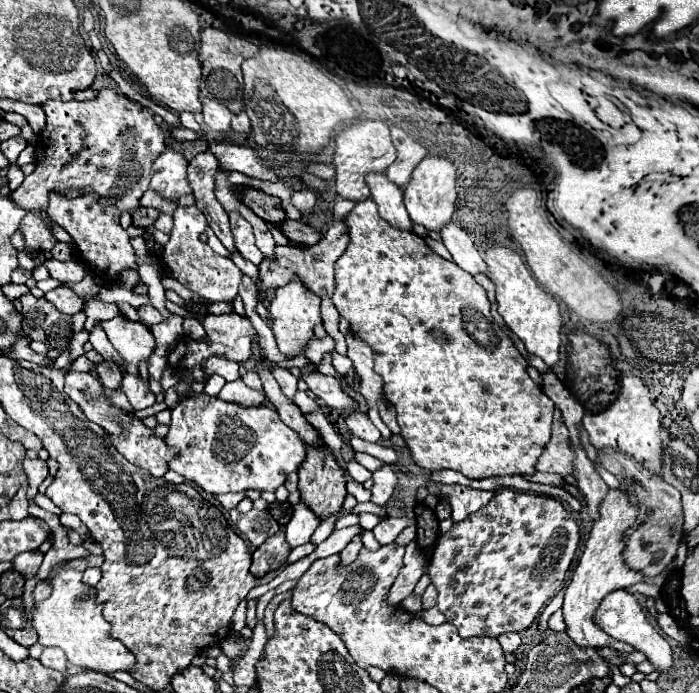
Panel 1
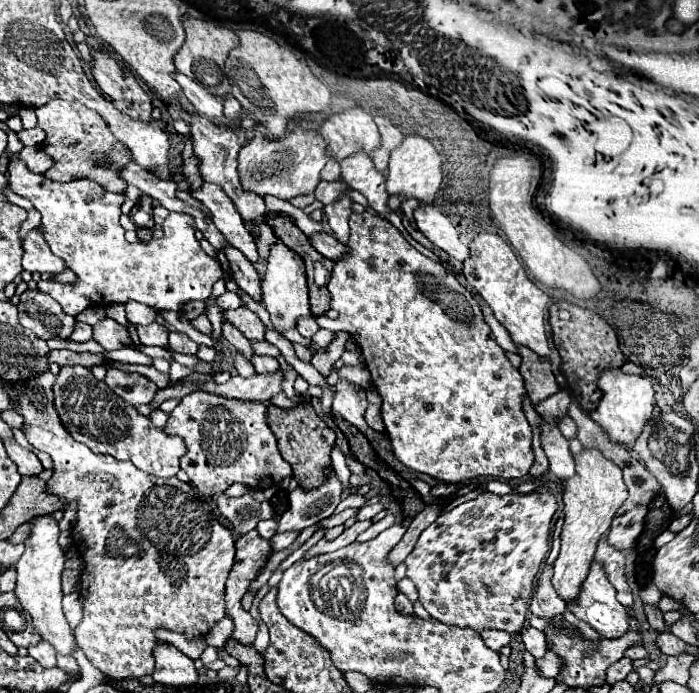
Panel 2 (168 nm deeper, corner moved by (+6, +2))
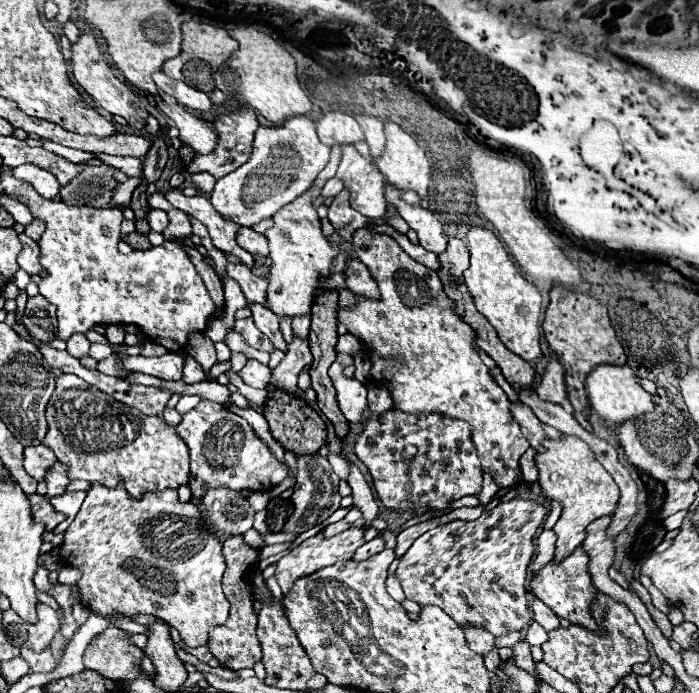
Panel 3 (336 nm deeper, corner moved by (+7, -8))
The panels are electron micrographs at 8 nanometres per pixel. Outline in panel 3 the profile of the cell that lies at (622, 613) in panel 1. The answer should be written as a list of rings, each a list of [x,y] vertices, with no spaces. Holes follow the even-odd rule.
[[[577,547],[577,551],[567,555],[563,561],[551,559],[541,571],[537,571],[533,575],[531,591],[555,615],[559,615],[559,617],[563,617],[563,619],[567,619],[571,623],[579,623],[583,627],[589,627],[589,631],[599,631],[597,623],[593,621],[591,613],[589,613],[589,605],[595,599],[595,587],[591,583],[591,575],[587,573],[587,563],[589,563],[589,557],[585,555],[583,547]]]

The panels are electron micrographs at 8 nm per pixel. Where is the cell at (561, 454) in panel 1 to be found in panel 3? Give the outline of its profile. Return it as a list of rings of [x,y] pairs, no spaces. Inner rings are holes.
[[[551,355],[551,361],[545,369],[545,375],[541,377],[541,381],[537,383],[535,391],[539,393],[541,399],[551,401],[551,403],[559,403],[563,405],[567,401],[567,389],[565,389],[565,381],[563,381],[563,365],[559,363],[557,355]]]

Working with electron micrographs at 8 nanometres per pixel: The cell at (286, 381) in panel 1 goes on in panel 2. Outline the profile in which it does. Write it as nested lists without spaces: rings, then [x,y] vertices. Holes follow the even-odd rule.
[[[254,355],[252,359],[254,367],[256,367],[256,373],[278,373],[280,371],[280,365],[274,357],[260,357],[260,355]]]

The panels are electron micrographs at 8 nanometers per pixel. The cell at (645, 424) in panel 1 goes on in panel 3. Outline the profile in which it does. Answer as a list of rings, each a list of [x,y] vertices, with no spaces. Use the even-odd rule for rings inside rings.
[[[597,365],[591,375],[585,379],[585,389],[589,397],[589,405],[593,413],[607,425],[613,427],[617,423],[623,423],[625,419],[637,417],[641,413],[647,413],[655,409],[653,395],[649,395],[641,385],[639,377],[633,373],[629,365]]]

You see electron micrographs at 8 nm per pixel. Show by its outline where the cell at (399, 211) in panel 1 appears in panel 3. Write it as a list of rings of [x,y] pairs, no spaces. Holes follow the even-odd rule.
[[[341,145],[341,163],[337,177],[351,191],[351,205],[365,217],[379,219],[387,211],[385,203],[385,179],[377,171],[377,165],[365,159],[353,145]]]

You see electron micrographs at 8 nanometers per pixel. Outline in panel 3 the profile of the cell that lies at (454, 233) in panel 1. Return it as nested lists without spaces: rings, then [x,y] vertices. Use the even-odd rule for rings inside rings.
[[[385,185],[385,199],[389,205],[393,205],[397,209],[397,213],[407,221],[409,229],[413,229],[419,235],[419,245],[427,251],[433,253],[441,253],[447,247],[447,237],[445,231],[441,227],[441,223],[437,221],[437,217],[429,211],[423,209],[421,205],[409,205],[401,199],[401,191],[397,191],[397,187],[393,185]]]

